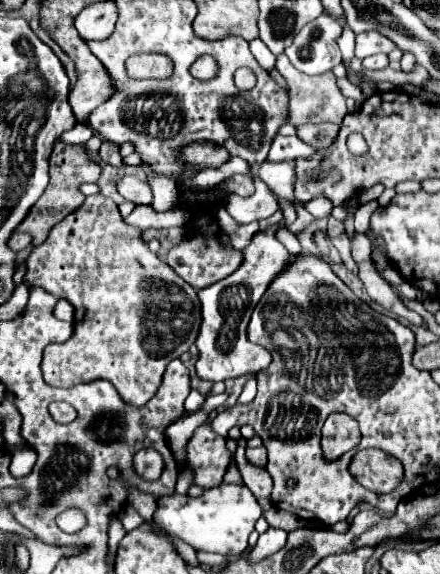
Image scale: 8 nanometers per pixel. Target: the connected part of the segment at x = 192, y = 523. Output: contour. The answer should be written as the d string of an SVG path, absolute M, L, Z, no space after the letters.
M221 483L219 487L207 489L199 497L191 495L163 495L159 497L159 509L153 515L153 521L161 525L167 533L189 543L195 551L207 553L227 553L239 555L247 549L247 537L253 533L257 519L263 515L255 495L245 485Z

